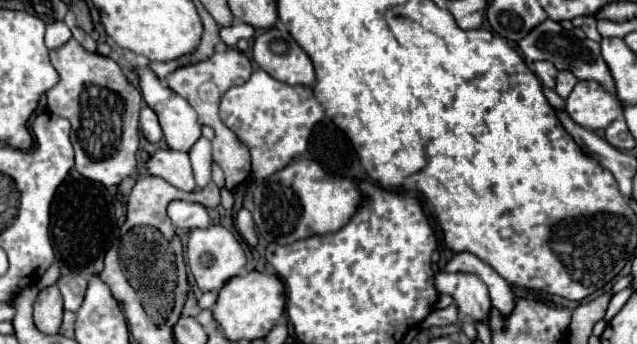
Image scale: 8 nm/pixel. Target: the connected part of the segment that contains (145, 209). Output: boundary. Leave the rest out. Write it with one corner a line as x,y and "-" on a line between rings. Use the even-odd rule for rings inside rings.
142,176
130,192
126,218
146,218
146,222
156,226
156,230
168,240
168,248
172,248
174,254
182,254
182,244
178,242
174,226
166,214
166,206
174,198
194,200
194,192
182,192
162,178

